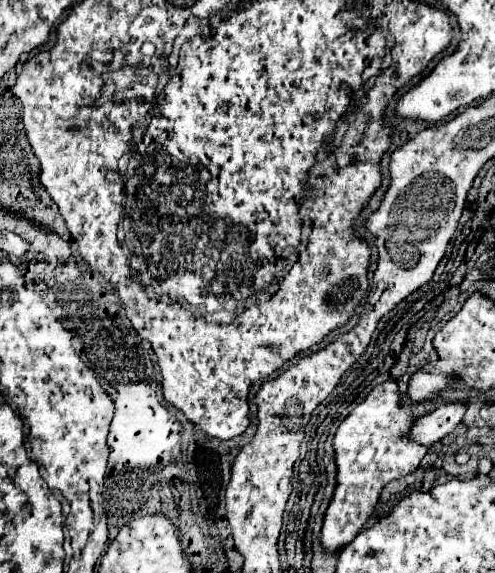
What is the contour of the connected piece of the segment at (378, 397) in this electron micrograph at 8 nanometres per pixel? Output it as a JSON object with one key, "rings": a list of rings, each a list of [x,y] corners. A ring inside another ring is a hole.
{"rings":[[[383,381],[365,397],[363,403],[359,403],[343,419],[333,437],[337,485],[325,511],[323,527],[319,533],[325,555],[333,555],[339,547],[351,543],[359,535],[359,531],[371,519],[379,503],[381,491],[389,481],[401,479],[421,465],[427,447],[401,439],[417,417],[419,413],[413,413],[411,409],[399,409],[397,383]]]}

